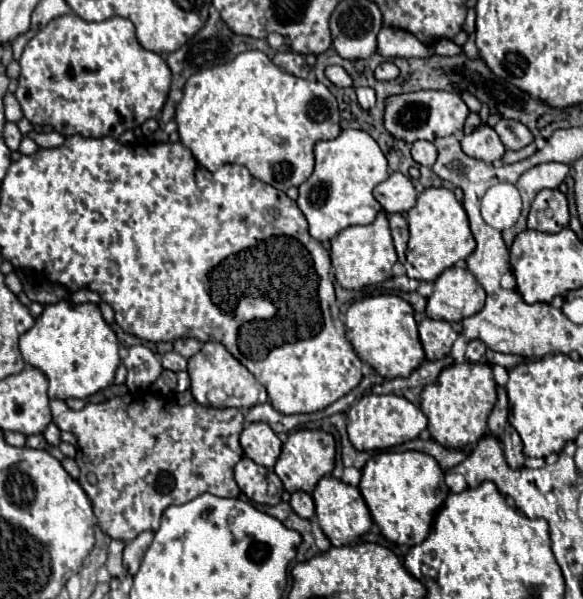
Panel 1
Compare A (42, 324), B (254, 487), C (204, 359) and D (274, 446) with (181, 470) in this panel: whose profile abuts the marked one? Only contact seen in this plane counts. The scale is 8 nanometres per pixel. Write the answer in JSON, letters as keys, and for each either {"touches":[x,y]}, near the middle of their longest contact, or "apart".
{"A":{"touches":[57,399]},"B":{"touches":[234,476]},"C":{"touches":[199,403]},"D":{"touches":[239,439]}}

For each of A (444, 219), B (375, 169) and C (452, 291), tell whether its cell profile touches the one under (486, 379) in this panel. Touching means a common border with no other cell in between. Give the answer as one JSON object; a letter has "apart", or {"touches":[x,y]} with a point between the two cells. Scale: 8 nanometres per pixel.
{"A":"apart","B":"apart","C":"apart"}

